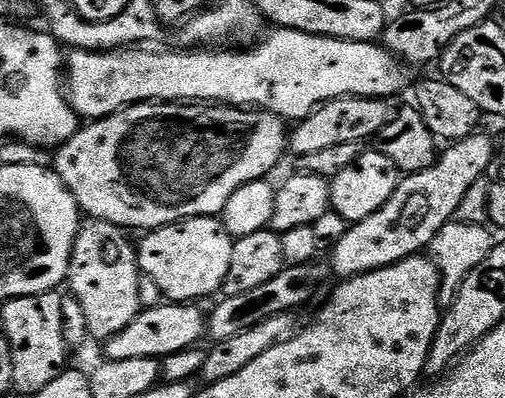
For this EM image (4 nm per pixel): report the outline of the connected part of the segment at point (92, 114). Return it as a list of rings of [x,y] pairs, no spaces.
[[[276,29],[273,32],[272,36],[269,34],[267,37],[261,38],[251,50],[178,49],[178,51],[164,51],[161,55],[156,51],[140,51],[144,49],[121,49],[118,51],[73,50],[69,54],[72,56],[69,59],[67,56],[66,59],[66,98],[71,103],[72,108],[76,110],[77,116],[84,118],[85,115],[85,120],[88,121],[105,119],[107,115],[113,115],[116,111],[121,111],[123,107],[128,107],[132,103],[150,103],[153,101],[203,101],[206,103],[222,103],[230,107],[253,107],[262,111],[273,111],[285,121],[299,121],[305,119],[311,111],[316,110],[319,104],[326,103],[330,99],[340,99],[344,95],[361,95],[367,99],[393,97],[392,95],[398,94],[404,87],[405,64],[379,42],[352,43],[348,39],[331,39],[330,37],[311,35],[310,33],[302,33],[291,29]]]

